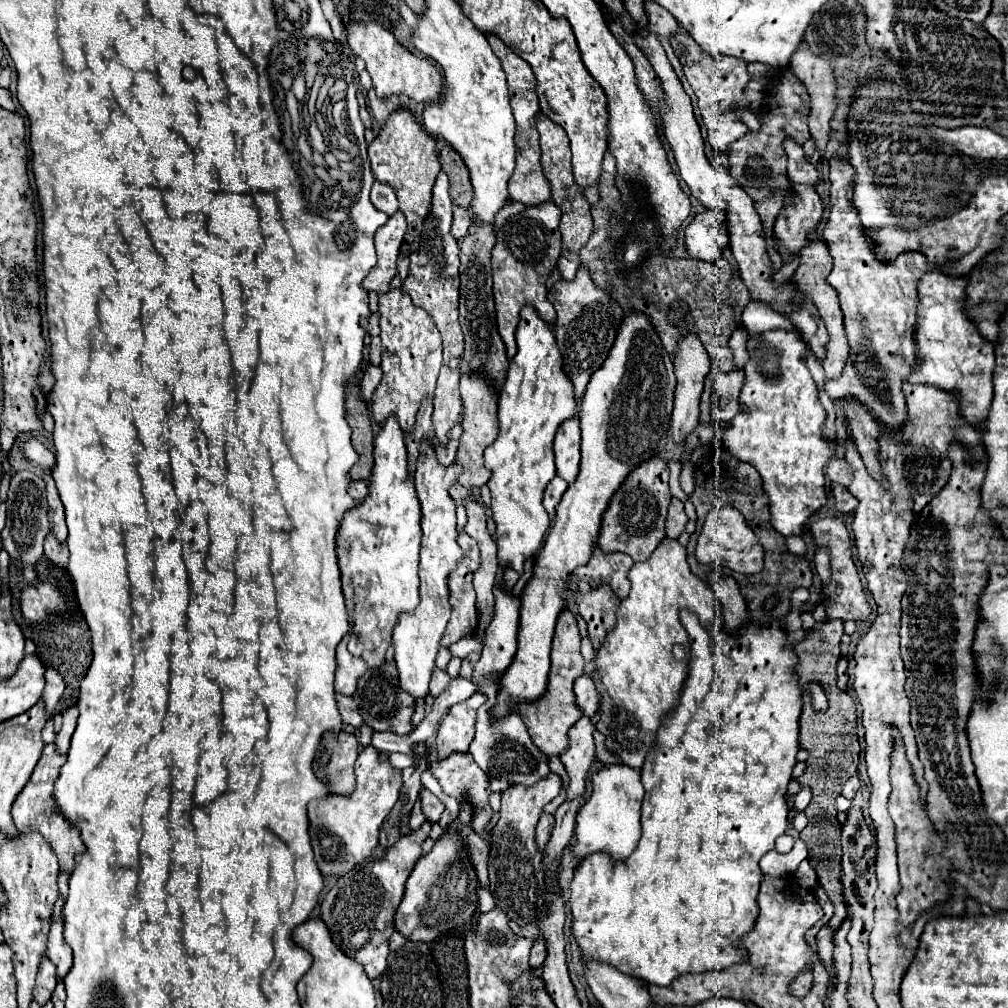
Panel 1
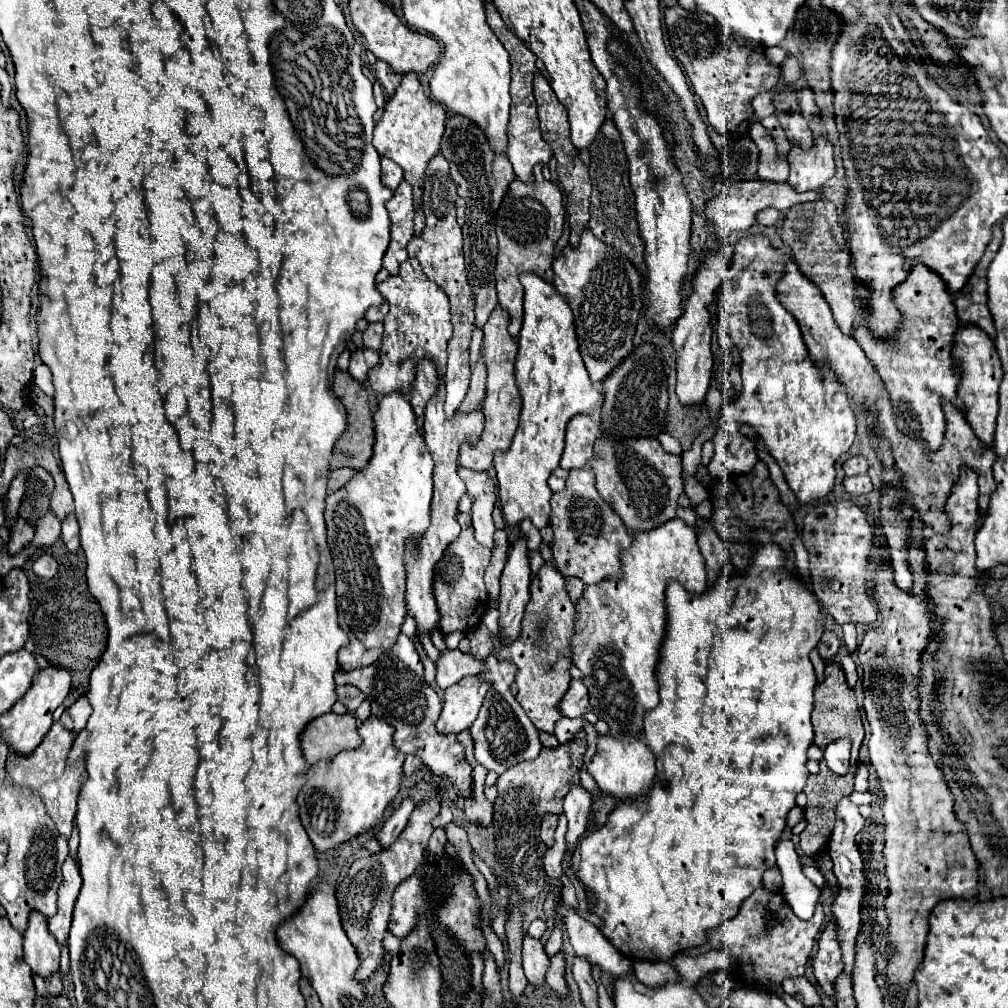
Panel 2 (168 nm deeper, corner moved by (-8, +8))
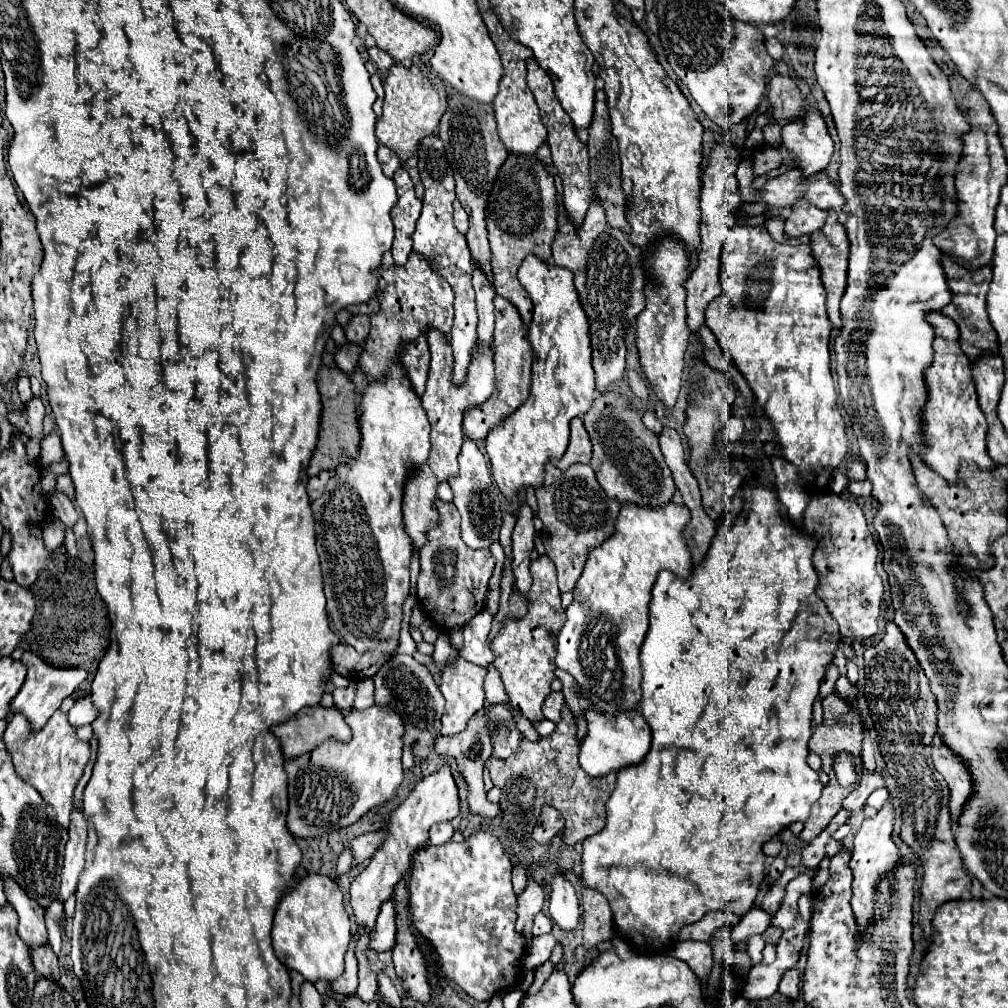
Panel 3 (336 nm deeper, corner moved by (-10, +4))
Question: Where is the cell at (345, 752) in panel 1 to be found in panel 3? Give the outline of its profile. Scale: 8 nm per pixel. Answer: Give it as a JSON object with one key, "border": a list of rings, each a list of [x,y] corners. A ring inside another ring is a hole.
{"border":[[[308,707],[290,717],[288,721],[270,729],[282,747],[286,759],[312,751],[324,739],[336,737],[348,741],[352,737],[344,715],[336,707]]]}

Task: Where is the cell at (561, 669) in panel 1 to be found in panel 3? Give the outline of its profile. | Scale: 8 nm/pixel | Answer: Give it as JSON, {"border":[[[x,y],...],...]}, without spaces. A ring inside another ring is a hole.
{"border":[[[540,555],[530,563],[530,575],[532,587],[528,591],[528,613],[522,619],[504,619],[490,647],[496,655],[494,667],[500,673],[512,707],[524,713],[530,721],[542,721],[542,703],[550,693],[550,683],[556,679],[556,637],[564,625],[566,613],[560,607],[556,567],[546,555]]]}

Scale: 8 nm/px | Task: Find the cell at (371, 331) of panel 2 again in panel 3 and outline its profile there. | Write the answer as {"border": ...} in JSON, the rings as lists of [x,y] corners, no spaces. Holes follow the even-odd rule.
{"border":[[[354,315],[354,317],[348,321],[348,325],[344,327],[346,339],[348,339],[350,343],[358,343],[358,345],[364,343],[368,331],[370,331],[370,319],[368,319],[366,315]]]}

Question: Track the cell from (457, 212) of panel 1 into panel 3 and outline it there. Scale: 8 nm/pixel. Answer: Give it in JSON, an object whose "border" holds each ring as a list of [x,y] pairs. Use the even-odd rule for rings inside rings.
{"border":[[[454,201],[454,227],[456,227],[462,235],[468,231],[468,215],[466,215],[464,207],[462,207],[458,201]]]}

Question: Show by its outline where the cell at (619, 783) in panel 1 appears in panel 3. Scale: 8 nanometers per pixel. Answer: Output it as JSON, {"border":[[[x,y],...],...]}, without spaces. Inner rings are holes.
{"border":[[[634,709],[632,713],[616,713],[616,717],[608,713],[586,711],[586,723],[588,733],[580,743],[580,765],[592,777],[620,771],[626,765],[636,765],[650,751],[650,727],[638,709]]]}

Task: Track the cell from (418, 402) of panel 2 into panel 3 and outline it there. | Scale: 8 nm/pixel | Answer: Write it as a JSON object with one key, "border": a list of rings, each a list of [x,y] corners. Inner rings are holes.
{"border":[[[420,337],[420,341],[416,341],[416,345],[408,345],[408,349],[404,349],[404,353],[400,353],[400,361],[412,381],[414,391],[418,395],[422,395],[424,387],[426,387],[428,369],[430,369],[430,351],[428,351],[426,337]]]}

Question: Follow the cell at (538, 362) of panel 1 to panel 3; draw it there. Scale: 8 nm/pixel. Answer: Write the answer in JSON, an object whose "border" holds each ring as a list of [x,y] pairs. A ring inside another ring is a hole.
{"border":[[[528,255],[518,269],[518,279],[534,303],[530,321],[530,343],[534,351],[530,397],[486,435],[492,475],[506,497],[512,497],[520,489],[542,485],[544,465],[552,457],[560,459],[568,447],[570,419],[582,417],[590,409],[596,393],[588,317],[580,305],[572,271]]]}

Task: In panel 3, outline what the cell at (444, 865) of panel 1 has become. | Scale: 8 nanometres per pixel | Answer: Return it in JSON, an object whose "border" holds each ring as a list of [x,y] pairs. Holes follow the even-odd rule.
{"border":[[[386,901],[376,917],[374,931],[370,933],[370,949],[376,953],[392,949],[396,943],[396,911],[394,901]]]}

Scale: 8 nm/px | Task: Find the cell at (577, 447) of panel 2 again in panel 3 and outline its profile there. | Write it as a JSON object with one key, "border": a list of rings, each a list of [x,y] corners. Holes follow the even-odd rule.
{"border":[[[580,417],[570,421],[570,445],[566,453],[560,459],[552,459],[552,463],[566,471],[574,463],[588,463],[592,457],[592,443],[588,439],[588,433],[584,429],[584,423]]]}

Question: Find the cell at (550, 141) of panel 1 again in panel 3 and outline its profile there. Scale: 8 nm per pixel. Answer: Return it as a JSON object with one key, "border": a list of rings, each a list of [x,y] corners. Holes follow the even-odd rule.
{"border":[[[530,57],[526,61],[528,65],[528,87],[534,93],[540,113],[542,113],[542,121],[548,129],[548,145],[552,149],[552,163],[558,169],[558,175],[562,179],[564,185],[564,207],[572,219],[574,225],[580,225],[584,221],[584,215],[590,207],[590,203],[594,201],[594,193],[592,193],[592,183],[590,183],[590,163],[588,163],[588,149],[586,145],[576,137],[572,119],[568,117],[568,113],[562,109],[560,101],[554,95],[554,87],[552,87],[552,79],[550,75],[536,63],[534,57]]]}

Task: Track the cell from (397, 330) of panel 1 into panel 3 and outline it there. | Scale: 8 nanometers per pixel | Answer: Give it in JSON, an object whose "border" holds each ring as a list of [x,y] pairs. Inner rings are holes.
{"border":[[[412,251],[406,265],[392,265],[390,269],[376,269],[378,277],[378,301],[380,311],[370,315],[372,329],[362,345],[360,353],[360,368],[370,379],[382,379],[388,372],[394,357],[400,355],[402,343],[416,341],[422,331],[428,327],[436,327],[442,333],[450,335],[452,319],[454,319],[454,293],[446,279],[442,279],[434,269],[420,257],[420,253]]]}

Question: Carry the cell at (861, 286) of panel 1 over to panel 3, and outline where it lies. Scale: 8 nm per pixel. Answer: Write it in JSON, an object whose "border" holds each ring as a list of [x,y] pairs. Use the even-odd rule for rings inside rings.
{"border":[[[930,313],[928,321],[936,329],[934,363],[926,369],[928,401],[924,407],[924,435],[926,435],[926,463],[942,479],[956,483],[962,463],[976,463],[984,471],[996,469],[996,463],[986,453],[986,419],[978,407],[976,387],[972,381],[972,365],[960,349],[960,331],[952,319],[942,313]]]}

